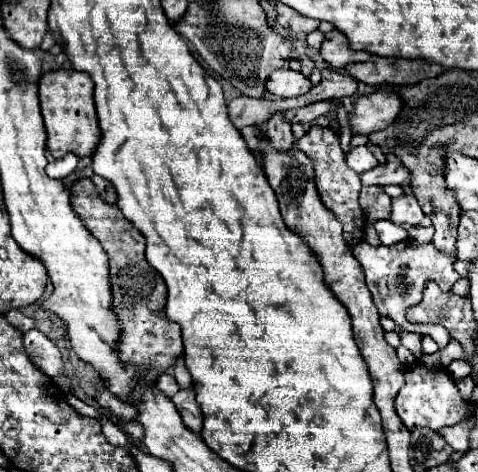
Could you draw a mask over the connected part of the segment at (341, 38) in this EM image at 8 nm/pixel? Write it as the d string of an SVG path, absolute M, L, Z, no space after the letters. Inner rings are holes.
M331 30L325 34L325 40L321 44L321 56L331 68L345 68L353 62L365 62L371 58L369 52L355 52L349 48L345 34L339 30Z

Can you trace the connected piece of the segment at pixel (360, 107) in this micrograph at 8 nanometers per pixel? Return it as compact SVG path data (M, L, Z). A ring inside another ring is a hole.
M373 92L355 100L353 110L349 112L351 134L371 134L381 128L387 128L401 110L401 98L395 92Z

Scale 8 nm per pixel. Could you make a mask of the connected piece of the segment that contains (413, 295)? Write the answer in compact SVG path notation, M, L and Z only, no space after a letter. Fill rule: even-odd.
M411 238L403 240L395 246L371 246L367 242L359 242L357 246L353 246L353 254L365 272L365 282L373 294L373 302L375 302L379 314L389 316L399 328L403 328L407 332L431 336L438 347L443 350L451 340L449 332L439 324L409 322L407 310L409 310L409 306L413 306L415 302L419 302L423 298L423 290L425 290L427 282L437 282L441 288L451 288L457 282L459 274L453 270L455 260L449 258L447 254L441 254L441 250L437 250L433 244L421 244L417 240L411 240ZM403 268L409 270L409 278L399 278L399 276L403 276L403 272L401 272Z

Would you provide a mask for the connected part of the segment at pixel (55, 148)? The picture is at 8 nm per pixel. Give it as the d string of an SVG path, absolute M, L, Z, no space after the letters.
M55 70L47 72L39 80L41 114L47 130L47 148L55 158L63 158L73 152L79 158L93 156L101 140L95 104L93 104L93 80L85 72L77 70Z

